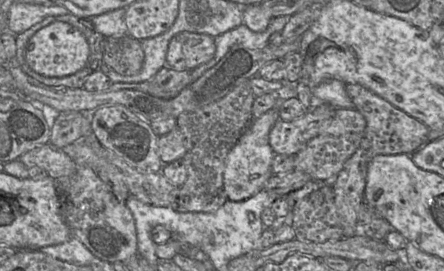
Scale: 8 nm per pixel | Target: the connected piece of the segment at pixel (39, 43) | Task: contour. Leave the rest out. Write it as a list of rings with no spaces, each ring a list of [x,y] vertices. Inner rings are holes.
[[[62,21],[53,22],[38,30],[28,41],[24,58],[36,73],[46,77],[66,77],[83,69],[89,58],[89,45],[83,34]]]

